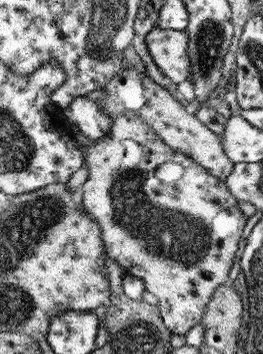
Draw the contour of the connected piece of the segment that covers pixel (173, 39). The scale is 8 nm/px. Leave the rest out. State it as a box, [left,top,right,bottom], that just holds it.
[146,27,193,84]

